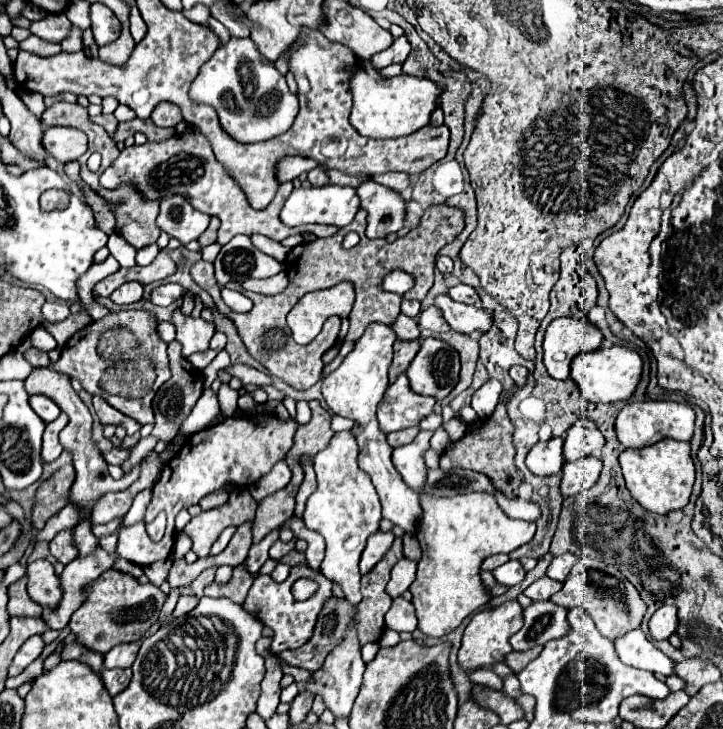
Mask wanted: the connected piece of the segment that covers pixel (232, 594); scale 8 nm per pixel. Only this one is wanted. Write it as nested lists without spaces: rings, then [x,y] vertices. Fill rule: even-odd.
[[[238,566],[238,568],[234,568],[234,576],[232,576],[232,580],[228,584],[220,586],[220,584],[214,582],[214,584],[206,586],[204,594],[206,596],[214,596],[214,598],[226,596],[226,598],[230,598],[236,604],[244,604],[246,592],[250,590],[250,586],[252,586],[252,576],[246,572],[246,568]]]

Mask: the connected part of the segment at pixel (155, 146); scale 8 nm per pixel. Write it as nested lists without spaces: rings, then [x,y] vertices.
[[[188,132],[182,136],[176,134],[164,142],[146,142],[142,146],[134,144],[130,148],[124,148],[120,152],[120,156],[112,162],[112,166],[108,166],[102,172],[100,184],[108,190],[116,190],[122,184],[130,184],[142,194],[144,200],[162,200],[162,198],[168,198],[174,194],[184,196],[198,212],[220,218],[218,240],[216,240],[220,246],[228,244],[236,234],[246,234],[246,236],[262,234],[276,242],[282,242],[284,238],[288,238],[292,234],[310,232],[316,238],[324,238],[324,236],[336,234],[336,230],[338,230],[334,226],[318,226],[318,224],[290,228],[280,222],[278,214],[280,214],[288,194],[292,192],[292,182],[284,182],[278,188],[274,200],[270,202],[270,206],[266,210],[250,208],[244,192],[232,180],[232,176],[226,172],[226,168],[216,160],[216,156],[210,148],[210,142],[200,132]]]

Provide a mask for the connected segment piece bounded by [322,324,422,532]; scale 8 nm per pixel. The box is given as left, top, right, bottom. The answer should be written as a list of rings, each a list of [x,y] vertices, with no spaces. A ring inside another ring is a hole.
[[[370,324],[368,330],[364,332],[364,336],[356,342],[354,350],[344,358],[340,368],[330,372],[322,380],[322,396],[334,414],[354,420],[356,426],[352,428],[352,434],[358,440],[358,448],[360,448],[358,464],[364,472],[370,474],[370,478],[374,482],[374,488],[382,502],[382,516],[388,518],[390,522],[398,524],[402,530],[414,532],[422,518],[420,498],[412,488],[408,488],[404,484],[402,476],[394,468],[394,464],[390,460],[392,448],[386,442],[386,434],[380,432],[378,420],[376,420],[376,408],[388,388],[388,366],[392,364],[394,340],[396,340],[396,336],[390,330],[390,326]]]

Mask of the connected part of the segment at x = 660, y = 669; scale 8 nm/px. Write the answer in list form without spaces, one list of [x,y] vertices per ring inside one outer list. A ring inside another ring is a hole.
[[[632,630],[620,638],[614,640],[616,652],[620,660],[632,668],[648,670],[652,674],[660,676],[672,676],[674,674],[674,660],[668,658],[662,650],[658,650],[642,630]]]

